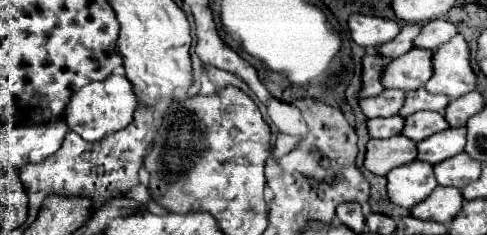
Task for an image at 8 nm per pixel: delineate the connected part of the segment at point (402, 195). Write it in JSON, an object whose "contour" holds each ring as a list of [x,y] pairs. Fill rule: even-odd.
{"contour":[[[420,160],[390,170],[386,178],[390,200],[404,208],[420,204],[438,186],[434,178],[434,166]]]}

